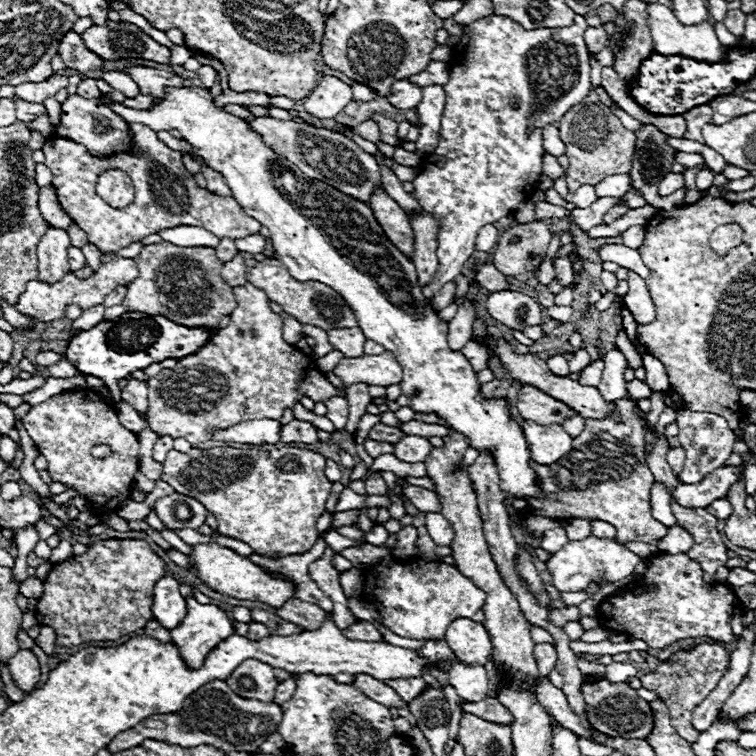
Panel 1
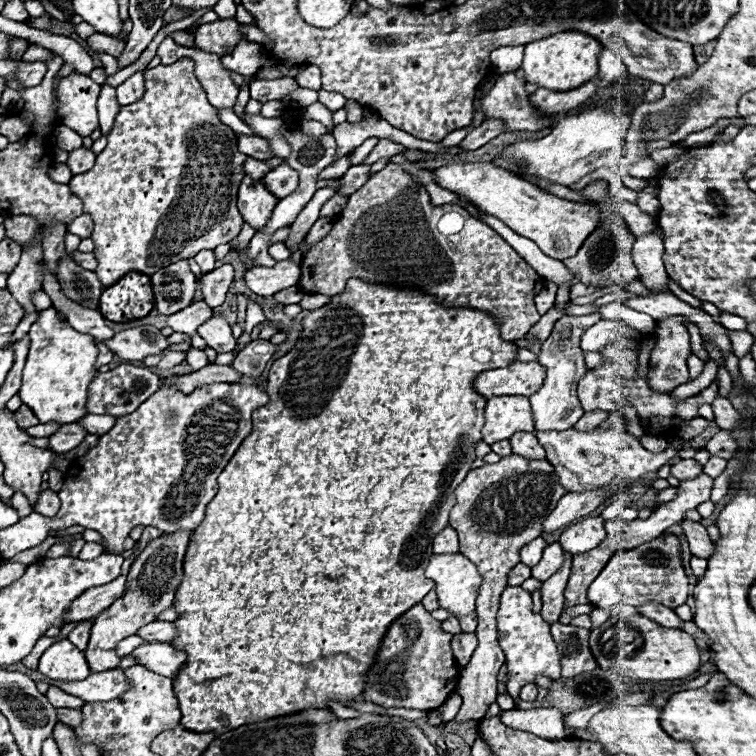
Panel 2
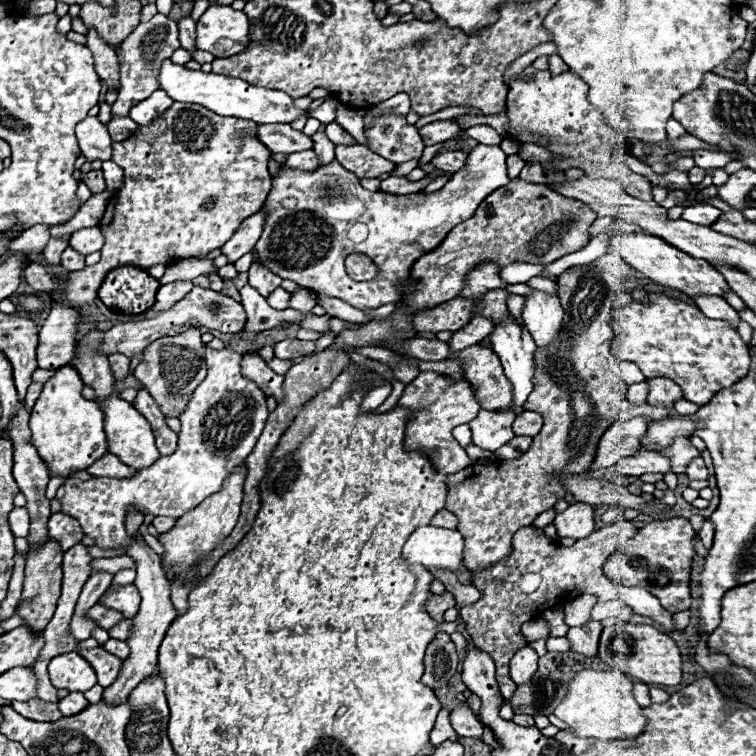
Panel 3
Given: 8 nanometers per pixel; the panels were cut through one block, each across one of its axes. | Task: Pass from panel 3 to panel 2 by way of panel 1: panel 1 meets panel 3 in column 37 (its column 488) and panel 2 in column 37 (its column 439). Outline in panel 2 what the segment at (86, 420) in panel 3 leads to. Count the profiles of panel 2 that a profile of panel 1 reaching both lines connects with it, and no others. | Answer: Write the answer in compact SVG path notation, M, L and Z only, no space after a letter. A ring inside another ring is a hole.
M46 308L38 314L38 320L32 324L28 336L30 348L18 392L22 404L30 406L42 424L50 420L58 424L70 424L86 416L88 384L98 374L94 368L98 356L94 336L74 330L68 322L60 320L54 308Z

